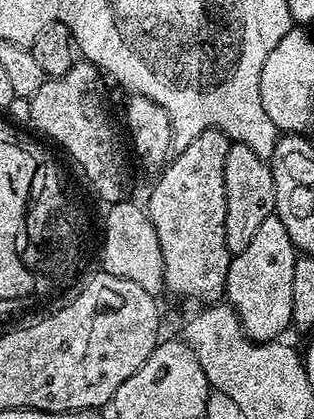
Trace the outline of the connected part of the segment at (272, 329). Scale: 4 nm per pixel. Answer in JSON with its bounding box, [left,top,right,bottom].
[224,215,298,343]

